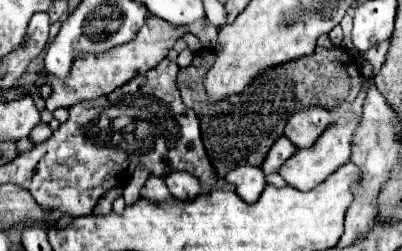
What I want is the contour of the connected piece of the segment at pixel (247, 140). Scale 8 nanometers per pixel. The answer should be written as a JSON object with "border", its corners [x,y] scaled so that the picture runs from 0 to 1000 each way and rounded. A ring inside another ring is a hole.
{"border":[[[831,183],[786,191],[771,223],[677,263],[647,287],[607,367],[542,406],[522,406],[507,359],[507,295],[522,279],[532,239],[537,207],[527,191],[502,191],[483,215],[483,239],[468,271],[448,271],[438,335],[448,351],[458,414],[498,462],[502,558],[547,709],[557,709],[572,677],[607,645],[622,661],[647,661],[672,582],[687,566],[687,550],[701,542],[716,470],[736,438],[751,438],[761,414],[801,430],[821,422],[826,438],[851,406],[881,406],[905,343],[905,311],[886,263],[881,223],[866,199]]]}

